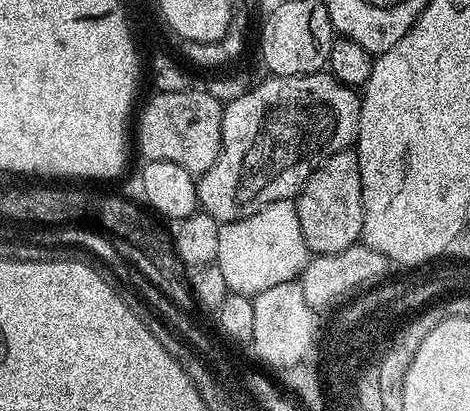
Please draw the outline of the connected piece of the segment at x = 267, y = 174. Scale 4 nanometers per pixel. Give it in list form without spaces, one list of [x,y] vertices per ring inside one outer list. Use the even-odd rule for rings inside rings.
[[[321,72],[318,74],[303,74],[302,76],[290,76],[289,78],[277,78],[275,76],[265,77],[265,82],[257,81],[251,90],[244,95],[238,96],[234,101],[224,106],[222,116],[222,144],[220,145],[220,155],[218,160],[206,171],[199,175],[196,183],[196,197],[201,211],[210,216],[214,216],[216,221],[223,224],[226,222],[237,222],[243,218],[254,216],[261,206],[268,206],[278,200],[292,200],[300,193],[300,189],[306,184],[306,180],[314,171],[319,168],[330,156],[334,156],[340,150],[349,149],[356,141],[356,133],[360,127],[360,99],[361,95],[353,87],[339,80],[331,72]]]

